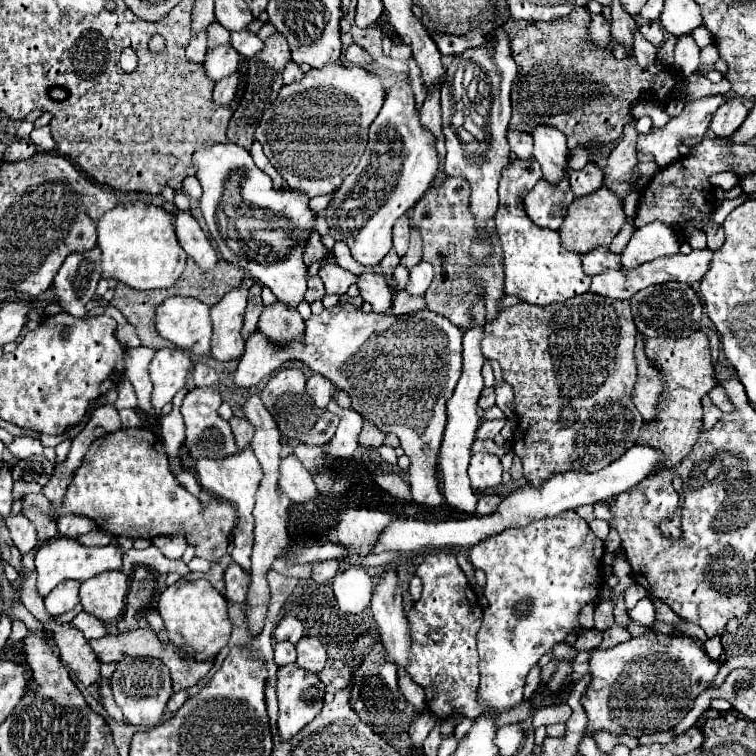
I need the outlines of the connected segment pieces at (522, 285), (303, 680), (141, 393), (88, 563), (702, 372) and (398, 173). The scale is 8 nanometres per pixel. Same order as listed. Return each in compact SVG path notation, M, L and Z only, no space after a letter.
M515 159L503 171L499 183L499 209L495 215L495 229L503 249L505 267L505 295L515 295L531 305L549 305L567 301L575 295L589 291L591 277L585 275L581 265L581 253L563 247L557 231L537 227L523 211L523 193L519 187L533 187L541 179L541 167L535 159Z
M285 665L277 673L277 697L279 697L279 735L283 741L293 739L305 725L309 725L323 709L325 685L315 673L309 673L297 665Z
M133 347L133 349L127 349L127 353L125 353L125 377L135 387L137 401L139 401L137 407L141 411L145 411L149 417L155 417L157 419L157 411L153 411L153 405L151 405L153 387L151 387L149 373L147 373L153 355L155 355L155 351L149 349L149 347Z
M51 539L49 543L43 543L37 553L35 553L35 567L37 567L37 593L41 597L47 597L55 585L59 585L65 579L75 579L75 581L87 581L103 571L111 569L121 569L123 567L123 553L121 549L107 545L107 547L83 547L75 539Z
M693 331L689 337L657 337L645 341L645 351L649 359L665 375L665 395L659 403L657 419L649 425L643 425L637 443L653 445L667 455L667 467L675 467L691 451L697 435L701 433L701 397L717 385L715 369L711 363L709 339L703 331Z
M397 81L385 95L385 105L369 127L369 145L355 167L337 189L325 219L335 241L345 241L361 265L377 265L393 247L393 225L433 185L439 171L439 153L431 131L419 123L419 107L409 81Z

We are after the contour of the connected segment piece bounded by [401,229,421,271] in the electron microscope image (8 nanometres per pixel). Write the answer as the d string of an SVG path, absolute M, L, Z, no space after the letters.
M413 229L413 231L411 231L411 245L409 245L407 255L401 257L401 265L411 271L419 261L421 261L421 237L419 237L419 233Z

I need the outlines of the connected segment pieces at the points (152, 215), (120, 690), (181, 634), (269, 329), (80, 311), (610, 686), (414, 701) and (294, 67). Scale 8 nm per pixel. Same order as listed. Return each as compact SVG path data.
M143 201L119 203L115 209L107 211L97 223L97 245L103 251L103 277L115 277L139 291L173 287L187 263L187 255L173 231L173 219L175 211Z
M129 657L119 661L109 683L113 689L115 703L121 707L127 723L145 729L151 729L159 723L161 715L165 713L165 705L173 693L169 669L159 659L149 659L149 657Z
M177 581L158 597L157 611L165 621L169 641L193 655L197 663L211 661L227 645L231 635L231 621L227 617L227 599L215 591L207 581Z
M283 303L263 309L259 317L259 331L275 345L305 339L305 327L301 315L293 309L287 309L287 305Z
M97 247L69 255L53 281L55 295L63 311L75 317L87 315L85 305L95 297L99 279L101 279L101 251L97 251Z
M651 629L627 643L593 651L589 661L593 677L583 697L583 707L589 717L585 735L593 737L597 731L607 731L641 737L669 731L687 715L695 697L709 689L719 667L721 663L713 661L695 639L685 635L669 637Z
M397 667L399 691L407 702L417 707L418 711L427 710L425 690L415 684L402 667Z
M289 61L289 63L285 65L285 69L283 69L283 81L285 81L285 85L295 83L295 81L301 81L301 77L303 77L303 73L301 73L299 65L293 63L293 61Z

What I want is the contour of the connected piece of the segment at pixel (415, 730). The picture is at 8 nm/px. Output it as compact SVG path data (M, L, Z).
M417 713L409 725L409 737L411 737L411 743L415 749L421 749L423 747L423 741L427 739L429 731L433 729L433 725L437 723L439 719L431 713Z

